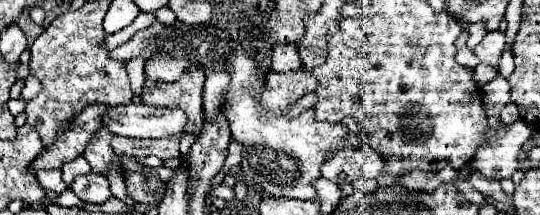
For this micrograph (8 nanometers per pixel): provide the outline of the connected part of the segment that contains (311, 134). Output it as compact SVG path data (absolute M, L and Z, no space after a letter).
M154 21L150 27L136 31L132 39L124 45L110 51L114 61L128 63L134 57L144 57L144 73L152 83L174 83L186 73L190 67L204 71L226 71L230 75L230 87L224 95L224 119L228 119L232 137L244 145L242 153L242 171L248 181L258 185L270 195L288 197L288 199L316 199L314 181L320 177L320 165L330 157L330 145L336 145L342 137L346 137L344 123L328 123L316 121L314 109L306 109L294 119L288 119L288 113L294 105L286 105L278 117L260 119L260 95L266 85L266 71L262 71L252 57L232 39L230 27L222 21L214 21L214 25L184 25L174 21L172 25L164 25Z

